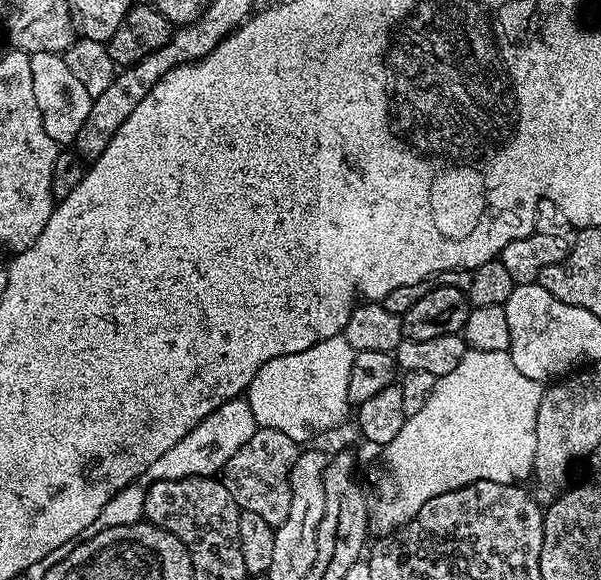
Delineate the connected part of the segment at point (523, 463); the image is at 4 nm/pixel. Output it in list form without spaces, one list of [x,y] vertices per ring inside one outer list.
[[[467,349],[464,360],[460,360],[460,364],[456,364],[456,368],[452,368],[452,372],[448,372],[448,376],[437,379],[432,388],[432,396],[428,396],[424,408],[420,408],[420,412],[416,412],[416,416],[406,419],[404,428],[400,428],[400,432],[386,446],[381,447],[382,466],[386,471],[378,478],[378,494],[382,497],[382,503],[379,504],[378,510],[376,506],[376,526],[382,529],[382,532],[393,532],[402,526],[408,520],[412,520],[412,516],[416,516],[416,512],[420,512],[420,508],[428,500],[432,500],[432,496],[440,496],[444,492],[452,492],[461,486],[467,486],[473,482],[480,480],[492,480],[496,484],[515,484],[525,483],[525,478],[531,477],[534,468],[534,453],[536,452],[536,412],[540,412],[540,400],[544,393],[543,383],[536,380],[530,380],[516,368],[510,359],[507,351],[500,352],[480,352],[479,350]]]

